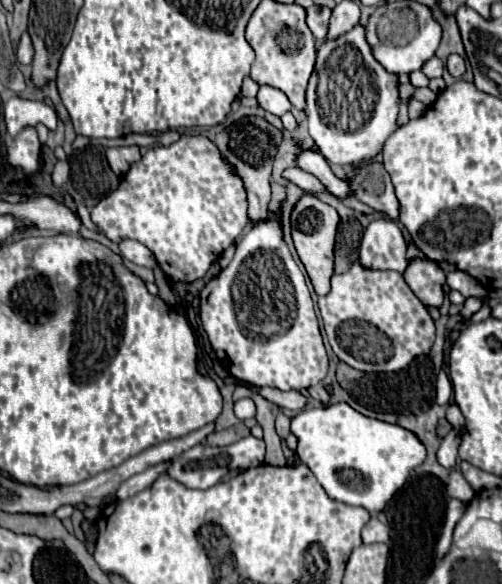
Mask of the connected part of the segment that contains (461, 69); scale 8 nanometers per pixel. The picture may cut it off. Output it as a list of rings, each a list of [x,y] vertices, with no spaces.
[[[451,55],[447,61],[447,69],[453,77],[461,77],[465,73],[465,61],[459,55]]]

